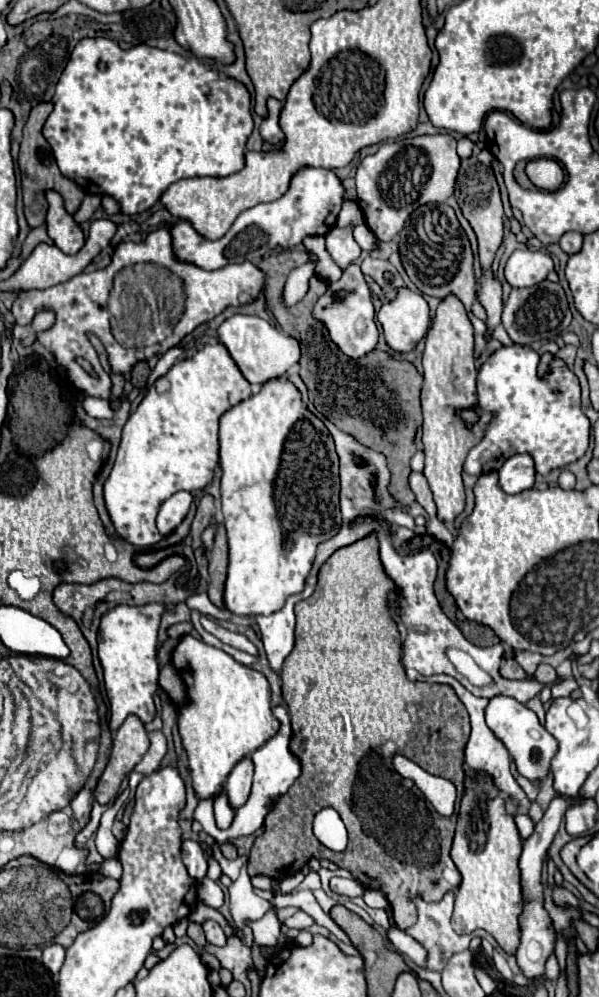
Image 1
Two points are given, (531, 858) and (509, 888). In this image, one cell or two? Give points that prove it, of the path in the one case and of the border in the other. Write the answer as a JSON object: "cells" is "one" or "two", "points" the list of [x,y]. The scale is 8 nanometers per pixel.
{"cells":"two","points":[[515,955],[521,939],[519,916],[522,914],[523,911],[523,899],[521,896],[520,872],[518,865],[519,858],[522,854],[522,841]]}

